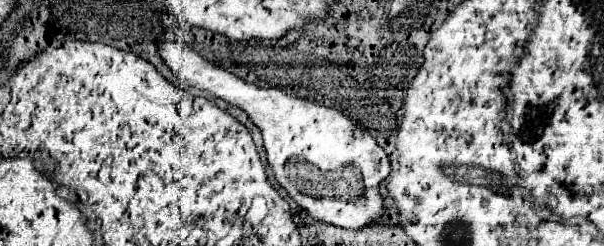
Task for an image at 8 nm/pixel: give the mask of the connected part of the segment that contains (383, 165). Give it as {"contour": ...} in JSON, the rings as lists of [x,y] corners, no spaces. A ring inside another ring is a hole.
{"contour":[[[165,42],[159,46],[165,64],[187,84],[209,90],[217,98],[239,106],[249,114],[263,134],[267,160],[277,182],[309,216],[319,222],[361,230],[385,216],[381,182],[391,174],[391,162],[385,150],[335,108],[317,106],[299,96],[289,96],[277,88],[257,88],[235,74],[217,68],[181,42]],[[299,160],[299,164],[295,164]]]}

